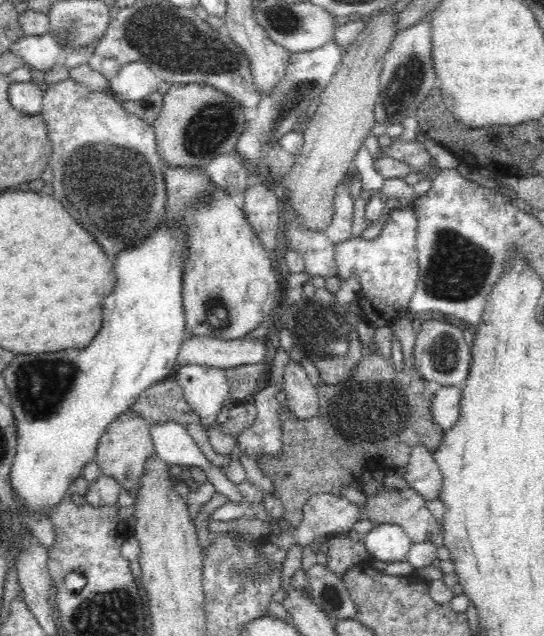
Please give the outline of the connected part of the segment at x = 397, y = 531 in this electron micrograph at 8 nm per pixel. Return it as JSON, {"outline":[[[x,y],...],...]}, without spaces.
{"outline":[[[381,524],[375,525],[370,532],[364,534],[364,547],[372,560],[380,560],[383,562],[401,562],[405,561],[412,541],[409,536],[403,531],[403,527],[397,524]]]}

